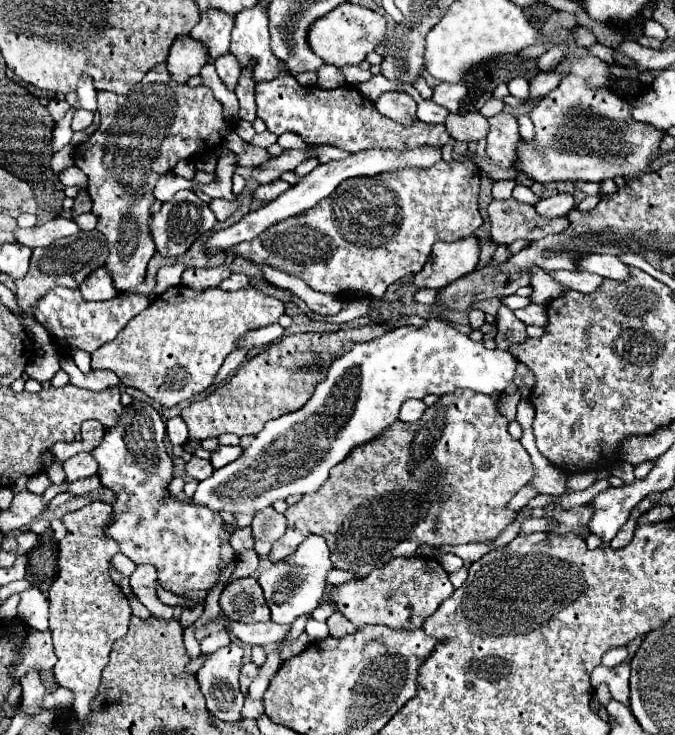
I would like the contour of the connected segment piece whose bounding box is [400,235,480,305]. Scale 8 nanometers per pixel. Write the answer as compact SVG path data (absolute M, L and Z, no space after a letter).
M474 235L452 241L452 243L436 243L432 253L420 273L416 273L414 283L400 291L400 301L405 305L412 304L412 295L422 289L442 289L448 283L472 273L478 263L480 243Z

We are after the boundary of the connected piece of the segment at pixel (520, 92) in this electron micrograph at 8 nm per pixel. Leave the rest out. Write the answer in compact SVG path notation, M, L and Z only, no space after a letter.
M516 77L508 83L508 89L510 89L510 95L520 99L520 101L528 101L530 97L530 87L528 87L528 81L522 79L522 77Z

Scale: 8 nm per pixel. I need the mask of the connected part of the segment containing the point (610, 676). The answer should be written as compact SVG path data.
M622 663L614 669L606 669L606 667L600 667L600 679L608 683L608 689L610 689L610 695L612 699L620 701L620 703L626 703L628 705L628 679L630 679L630 665Z

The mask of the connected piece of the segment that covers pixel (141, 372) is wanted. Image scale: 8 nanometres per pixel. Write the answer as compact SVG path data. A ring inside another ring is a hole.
M176 285L158 295L112 343L94 351L90 365L92 369L114 371L126 387L140 389L168 409L210 387L226 355L236 349L238 339L250 329L276 323L282 313L282 301L254 287L240 291L222 291L218 287L194 291Z

